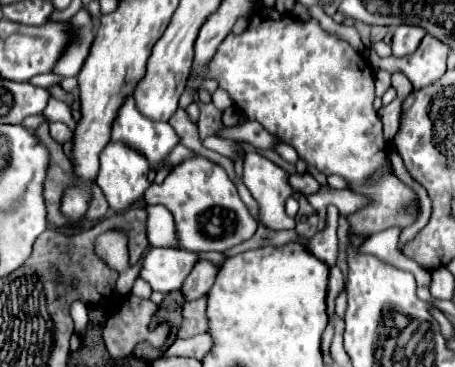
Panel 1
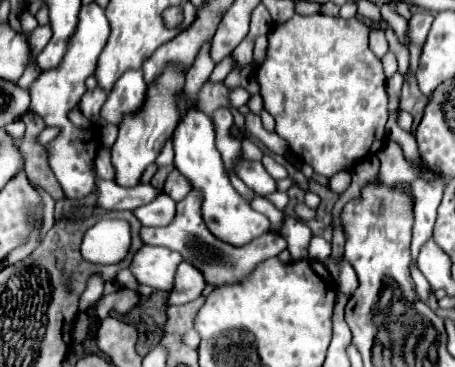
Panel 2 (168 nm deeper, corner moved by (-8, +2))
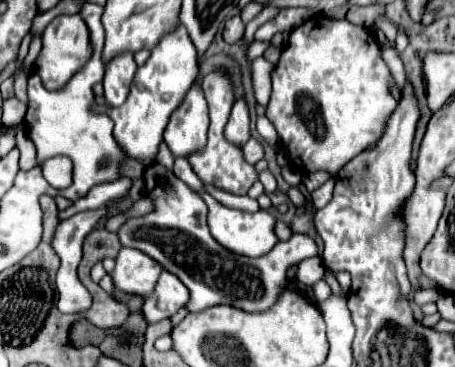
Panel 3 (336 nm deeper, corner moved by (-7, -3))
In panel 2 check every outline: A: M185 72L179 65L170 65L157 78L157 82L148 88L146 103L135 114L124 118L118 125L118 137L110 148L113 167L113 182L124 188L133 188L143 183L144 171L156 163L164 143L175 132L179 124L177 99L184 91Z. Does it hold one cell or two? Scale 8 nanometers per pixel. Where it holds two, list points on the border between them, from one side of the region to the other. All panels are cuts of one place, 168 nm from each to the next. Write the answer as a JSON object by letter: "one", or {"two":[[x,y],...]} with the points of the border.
{"A":"one"}

